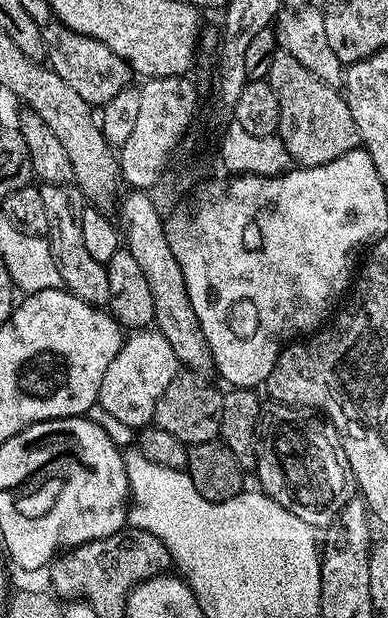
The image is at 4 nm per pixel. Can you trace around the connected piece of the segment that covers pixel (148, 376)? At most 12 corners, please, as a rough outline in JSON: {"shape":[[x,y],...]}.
{"shape":[[141,328],[106,361],[96,405],[141,428],[175,377],[173,349]]}

